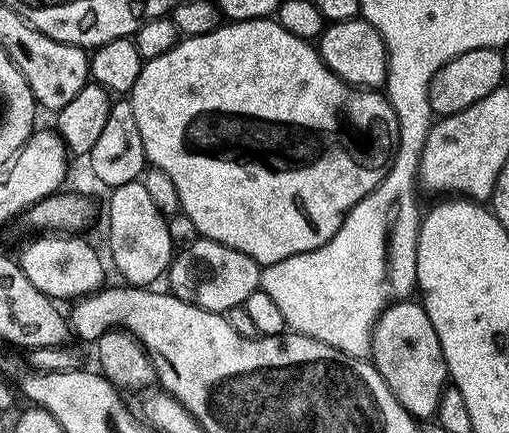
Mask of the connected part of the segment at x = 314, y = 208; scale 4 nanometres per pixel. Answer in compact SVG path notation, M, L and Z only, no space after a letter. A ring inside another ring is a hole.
M265 20L265 21L262 21L262 22L233 22L233 23L231 23L231 24L224 24L224 25L221 25L221 27L220 27L220 29L219 29L219 31L218 31L218 37L217 37L217 38L215 38L215 37L213 37L213 36L198 36L198 37L197 37L197 38L184 38L184 39L183 39L183 40L180 40L180 41L179 41L179 42L178 42L178 43L176 43L176 46L175 46L175 47L173 47L173 49L172 49L172 50L170 50L170 51L168 51L168 52L166 52L166 54L165 54L165 55L162 55L162 56L158 56L158 58L157 58L157 59L154 59L154 60L152 60L152 61L145 61L145 64L144 64L144 71L143 71L143 72L142 72L142 76L138 76L138 84L134 84L134 88L133 88L133 89L132 89L132 93L131 93L131 95L130 95L130 101L131 101L131 104L132 104L132 107L133 107L133 108L134 108L134 117L135 117L135 118L136 118L136 119L138 119L138 132L142 132L142 144L143 144L143 145L144 145L144 147L145 147L145 148L146 148L146 156L147 156L147 157L148 157L148 161L149 161L149 163L151 163L151 165L152 165L152 166L153 166L153 167L154 167L154 166L155 166L155 165L156 165L156 166L157 166L157 168L158 168L158 169L160 169L160 170L161 170L161 172L162 172L162 173L164 173L164 174L165 174L165 176L166 176L166 177L168 177L168 178L169 178L169 180L170 180L170 181L172 181L172 186L173 186L173 188L174 188L174 189L176 189L176 194L177 194L177 196L178 196L178 197L180 197L180 206L179 206L179 209L180 209L180 210L181 210L181 211L182 211L182 212L183 212L183 214L185 214L185 215L186 215L186 216L190 216L190 220L194 220L194 228L198 228L198 232L199 232L199 233L200 233L200 236L201 236L201 239L208 239L208 240L210 240L210 241L216 241L216 242L217 242L217 243L218 243L218 244L222 244L222 245L224 245L224 246L229 246L229 247L230 247L230 248L232 248L232 249L236 249L236 250L237 250L237 251L238 251L238 252L240 252L240 253L245 253L245 254L246 254L246 256L250 256L250 257L252 257L252 258L253 258L253 260L254 260L254 261L256 261L256 262L257 262L257 264L258 264L258 265L260 265L260 266L261 266L261 267L262 267L262 268L263 268L263 267L266 267L266 266L273 266L273 265L274 265L274 264L282 264L282 263L283 263L283 262L285 262L285 261L286 261L286 260L290 260L290 259L291 259L291 258L293 258L293 257L294 257L294 256L302 256L302 255L303 255L303 254L309 254L309 253L310 253L310 252L314 252L314 251L315 251L315 250L320 250L320 249L322 249L322 247L324 247L324 246L325 246L325 245L326 245L326 244L330 244L330 240L334 240L334 236L338 236L338 232L339 232L339 231L340 231L340 229L341 229L341 228L342 228L342 224L343 224L343 223L344 223L344 221L345 221L345 220L346 220L346 219L347 219L347 218L348 218L348 213L350 213L350 211L352 211L352 209L354 209L354 208L355 208L355 206L357 206L357 205L358 205L358 204L362 204L362 200L366 200L366 196L370 196L370 195L371 195L371 194L373 194L373 192L375 192L375 191L376 191L376 190L377 190L377 188L379 188L379 187L380 187L380 186L381 186L381 184L382 184L382 183L383 183L383 182L384 182L384 177L386 177L386 176L387 176L387 175L388 175L388 171L389 171L389 170L391 170L391 168L392 168L392 163L393 163L393 158L394 158L394 155L395 155L395 153L396 153L396 151L397 151L397 149L398 149L398 139L399 139L399 137L400 137L400 121L398 121L398 119L396 119L396 113L395 113L395 112L394 112L394 108L393 108L393 107L392 107L392 104L391 104L391 102L389 102L389 101L388 101L388 99L387 99L387 97L385 97L385 95L384 95L384 94L383 94L383 93L380 93L380 92L356 92L356 93L353 93L353 94L356 94L356 95L354 95L354 96L353 96L353 98L352 98L352 99L350 99L350 100L349 100L349 102L348 102L348 93L350 93L350 87L349 87L349 85L348 85L348 83L347 83L347 82L343 82L343 80L341 80L341 79L340 79L340 77L338 77L338 76L337 76L337 74L336 74L336 73L335 73L335 72L333 72L333 71L332 71L332 70L331 70L331 68L330 68L330 67L329 67L329 66L328 66L328 65L327 65L327 64L326 64L326 63L325 63L325 62L324 62L324 61L323 61L323 60L322 60L322 56L321 56L321 55L320 55L320 51L319 51L319 49L317 49L317 47L316 47L316 46L315 46L315 45L313 45L313 43L311 43L311 42L304 42L304 41L302 41L302 39L300 39L300 38L299 38L299 37L298 37L298 36L294 36L294 35L293 35L293 34L291 34L291 33L290 33L290 32L286 32L286 28L282 28L282 27L281 27L281 26L280 26L280 23L279 23L279 21L276 21L276 20ZM347 102L348 102L348 126L349 126L349 128L350 128L350 129L352 129L352 130L353 130L353 132L354 132L354 133L356 133L356 134L357 134L357 136L358 136L358 137L360 137L360 138L361 138L361 140L362 140L362 141L364 141L364 150L360 150L360 146L359 146L359 144L358 144L358 143L356 143L356 142L355 142L355 140L354 140L354 139L352 139L352 138L351 138L351 136L350 136L350 135L348 135L348 134L347 134L347 132L346 132L346 131L344 131L344 118L343 118L343 116L342 116L342 115L340 115L340 113L342 113L342 112L343 112L343 110L344 110L344 105L346 105L346 104L347 104Z

